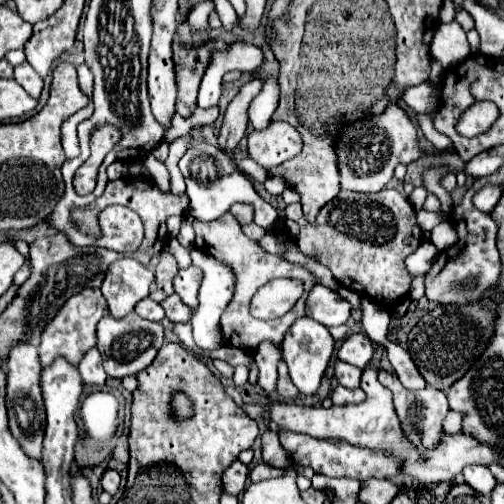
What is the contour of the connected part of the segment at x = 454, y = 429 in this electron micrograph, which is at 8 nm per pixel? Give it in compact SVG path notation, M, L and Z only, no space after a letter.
M450 411L450 413L448 413L448 417L446 417L446 421L444 421L444 431L446 431L448 435L462 433L462 417L460 417L458 413Z

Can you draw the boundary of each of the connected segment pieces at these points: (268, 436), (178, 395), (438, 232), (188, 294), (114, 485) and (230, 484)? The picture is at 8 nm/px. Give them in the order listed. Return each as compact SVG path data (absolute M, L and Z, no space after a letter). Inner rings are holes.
M264 431L264 435L262 435L262 459L264 459L264 463L278 467L278 469L292 465L288 453L284 453L284 449L278 441L278 435L274 431Z
M172 391L170 409L172 409L172 417L176 421L192 419L192 401L190 401L190 397L186 397L184 391Z
M444 221L440 225L436 225L432 231L430 231L430 241L434 243L436 249L446 249L446 247L452 247L456 241L458 241L458 235L456 235L456 229L452 227L452 223Z
M192 265L188 269L180 269L174 279L174 291L192 309L198 305L198 289L200 289L202 277L204 277L204 273L200 273L200 269Z
M106 469L100 483L102 483L104 491L108 491L110 495L114 495L118 491L118 485L120 485L120 473L116 469Z
M234 461L222 475L224 491L230 495L240 495L246 487L246 481L248 481L248 467L242 465L240 461Z

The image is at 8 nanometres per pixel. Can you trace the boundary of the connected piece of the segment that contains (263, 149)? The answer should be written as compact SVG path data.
M270 123L266 131L254 131L248 137L248 153L266 171L282 165L300 153L302 137L288 123Z

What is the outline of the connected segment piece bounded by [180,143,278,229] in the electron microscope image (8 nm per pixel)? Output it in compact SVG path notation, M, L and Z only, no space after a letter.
M196 143L188 147L184 157L180 159L180 171L186 179L186 193L190 197L190 213L198 221L216 221L222 217L234 203L250 203L254 205L254 223L268 229L276 223L276 209L264 201L252 187L250 179L238 169L238 165L220 149L208 143Z

